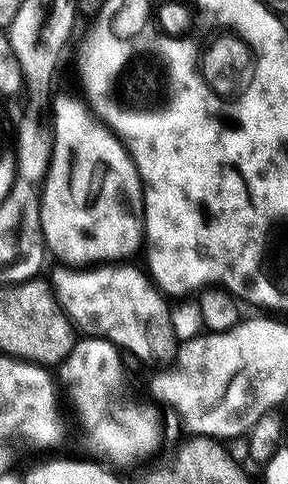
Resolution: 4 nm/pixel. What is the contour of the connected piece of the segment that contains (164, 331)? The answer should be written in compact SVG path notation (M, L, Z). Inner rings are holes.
M131 264L59 268L63 270L50 275L49 281L59 307L82 333L100 334L100 339L112 342L120 351L136 354L143 362L170 363L177 354L177 330L170 322L168 299L144 271L143 275L137 267L127 265Z

